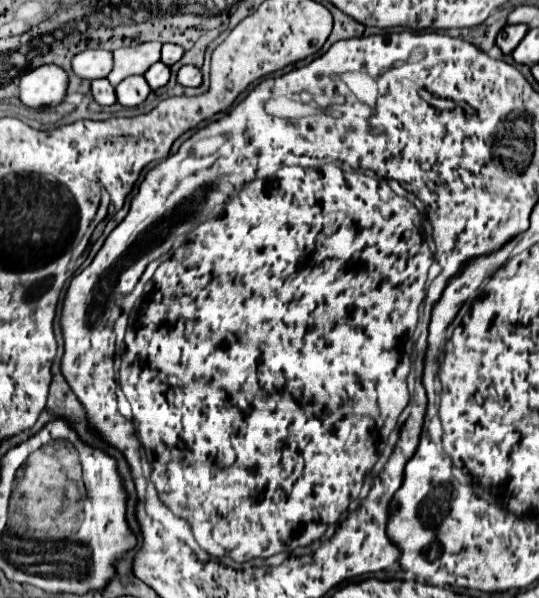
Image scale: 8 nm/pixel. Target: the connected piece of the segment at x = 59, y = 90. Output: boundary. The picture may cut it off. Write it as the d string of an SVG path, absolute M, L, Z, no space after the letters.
M40 66L28 72L20 82L20 100L30 108L58 106L68 88L68 74L56 66Z

